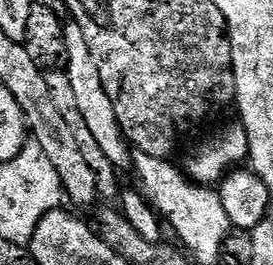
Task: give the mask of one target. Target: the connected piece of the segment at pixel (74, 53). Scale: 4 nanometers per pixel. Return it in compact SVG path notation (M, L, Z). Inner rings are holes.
M70 23L65 26L65 30L68 61L64 71L72 83L72 92L76 95L76 107L80 107L80 115L84 115L84 121L88 123L88 131L92 135L97 150L116 167L122 167L130 161L132 146L122 131L122 124L118 121L112 99L108 97L108 91L104 89L104 79L100 79L100 67L88 47L86 29Z

